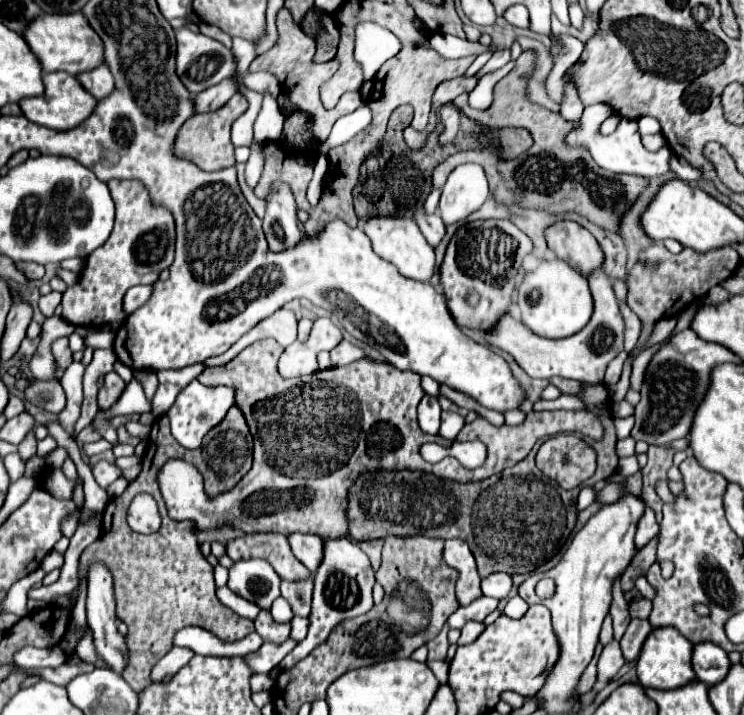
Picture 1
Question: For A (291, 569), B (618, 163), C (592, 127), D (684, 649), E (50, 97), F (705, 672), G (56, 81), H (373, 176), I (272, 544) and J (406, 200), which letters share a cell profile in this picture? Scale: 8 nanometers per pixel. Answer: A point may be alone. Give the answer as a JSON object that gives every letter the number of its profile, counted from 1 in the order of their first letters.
{"A":1,"B":2,"C":2,"D":3,"E":4,"F":5,"G":4,"H":6,"I":1,"J":6}

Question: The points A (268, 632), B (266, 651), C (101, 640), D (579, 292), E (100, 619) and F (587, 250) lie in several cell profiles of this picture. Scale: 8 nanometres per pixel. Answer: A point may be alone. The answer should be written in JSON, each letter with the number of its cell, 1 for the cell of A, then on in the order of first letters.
{"A":1,"B":2,"C":3,"D":4,"E":3,"F":5}

